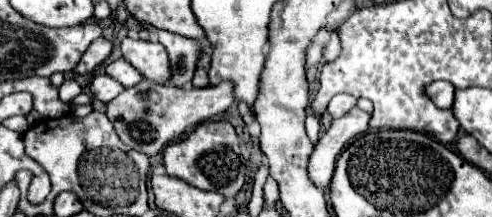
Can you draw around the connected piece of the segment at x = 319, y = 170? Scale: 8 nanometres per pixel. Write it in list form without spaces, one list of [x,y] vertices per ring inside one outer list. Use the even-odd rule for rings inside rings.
[[[352,108],[346,116],[332,122],[332,126],[318,140],[318,144],[314,146],[314,152],[310,156],[310,178],[314,178],[316,186],[322,186],[322,188],[328,186],[332,172],[334,172],[336,156],[344,150],[344,146],[352,138],[368,132],[370,118],[372,118],[370,112]]]

